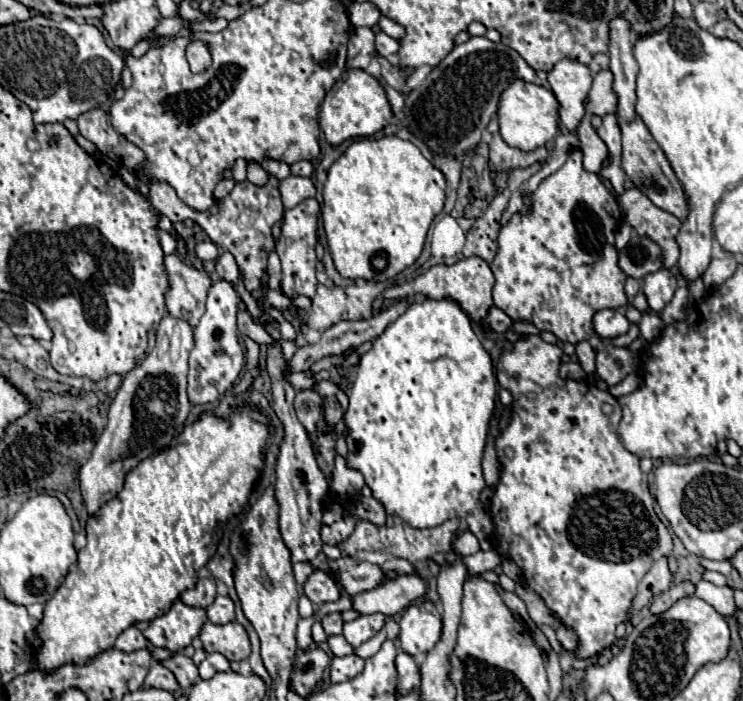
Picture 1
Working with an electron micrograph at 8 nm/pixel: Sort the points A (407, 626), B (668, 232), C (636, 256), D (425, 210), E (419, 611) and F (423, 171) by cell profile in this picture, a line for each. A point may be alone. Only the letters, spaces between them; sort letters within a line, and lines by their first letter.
A E
B
C
D F

